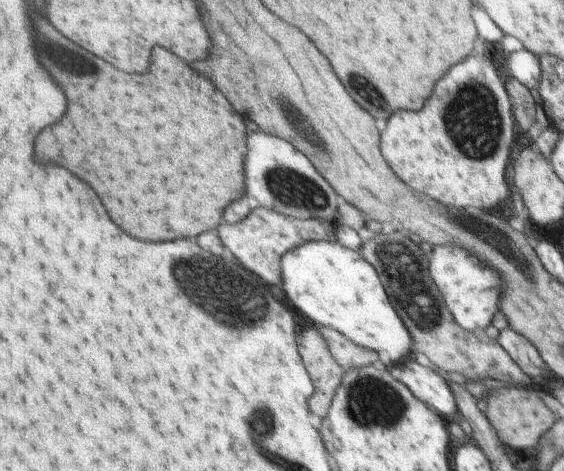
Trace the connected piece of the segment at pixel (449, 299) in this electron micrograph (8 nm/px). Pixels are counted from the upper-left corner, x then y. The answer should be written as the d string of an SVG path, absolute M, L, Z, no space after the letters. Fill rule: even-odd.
M455 244L435 246L431 252L433 256L429 260L427 274L433 286L439 290L447 312L463 330L471 333L483 331L490 325L493 314L498 310L498 274L495 274L495 270L491 270L490 267L483 266L483 263L469 251Z

